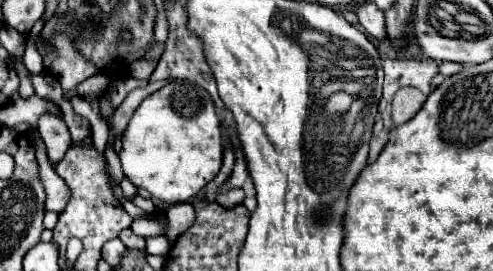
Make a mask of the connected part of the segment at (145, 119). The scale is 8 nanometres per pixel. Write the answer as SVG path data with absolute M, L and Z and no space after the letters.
M176 79L170 81L162 91L146 97L124 131L120 161L124 175L136 187L150 191L150 195L160 199L162 203L174 205L198 195L218 175L222 167L222 129L220 119L214 111L214 103L212 99L208 99L208 91L200 85L194 85L192 81Z

